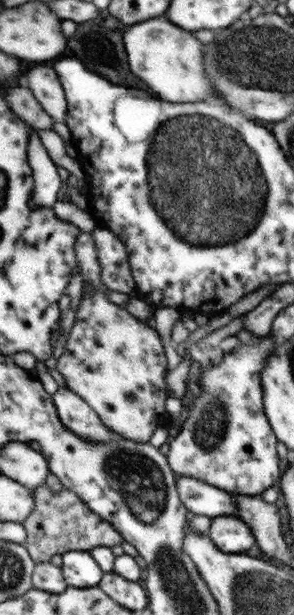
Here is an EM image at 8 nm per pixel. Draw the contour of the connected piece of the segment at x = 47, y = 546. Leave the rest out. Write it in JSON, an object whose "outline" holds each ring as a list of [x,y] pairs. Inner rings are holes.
{"outline":[[[41,484],[34,488],[33,494],[36,494],[36,508],[22,525],[27,533],[24,545],[33,550],[33,558],[37,558],[38,565],[39,562],[50,562],[56,554],[63,556],[70,551],[86,552],[97,546],[117,546],[124,541],[120,531],[93,512],[75,491],[63,488],[54,492],[48,485]]]}

